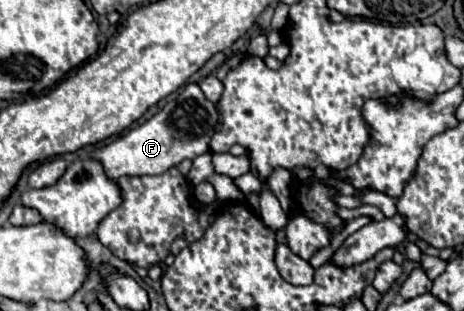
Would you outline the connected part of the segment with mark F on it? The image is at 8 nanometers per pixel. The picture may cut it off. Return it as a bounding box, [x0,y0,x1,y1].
[93,84,217,180]

